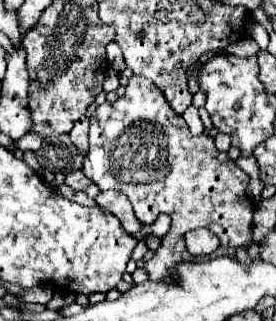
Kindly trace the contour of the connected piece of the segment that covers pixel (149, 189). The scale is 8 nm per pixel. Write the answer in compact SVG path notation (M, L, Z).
M131 77L125 95L119 97L113 105L103 103L95 109L91 115L91 127L89 127L89 151L83 161L83 173L87 179L91 179L99 191L107 189L117 189L125 193L133 205L135 217L141 221L143 227L155 223L159 213L167 213L171 217L171 229L169 233L161 239L159 249L153 253L153 257L145 263L145 273L151 281L173 281L175 275L175 265L181 261L197 263L199 257L193 257L187 247L185 247L185 233L207 227L213 231L221 245L211 257L221 257L221 255L231 255L235 257L235 251L239 247L249 249L253 243L251 229L253 229L253 203L245 195L247 189L247 175L237 167L233 159L229 159L227 153L219 151L213 143L213 137L207 133L201 135L191 135L187 123L179 113L173 113L171 105L167 103L163 91L153 85L145 77Z

